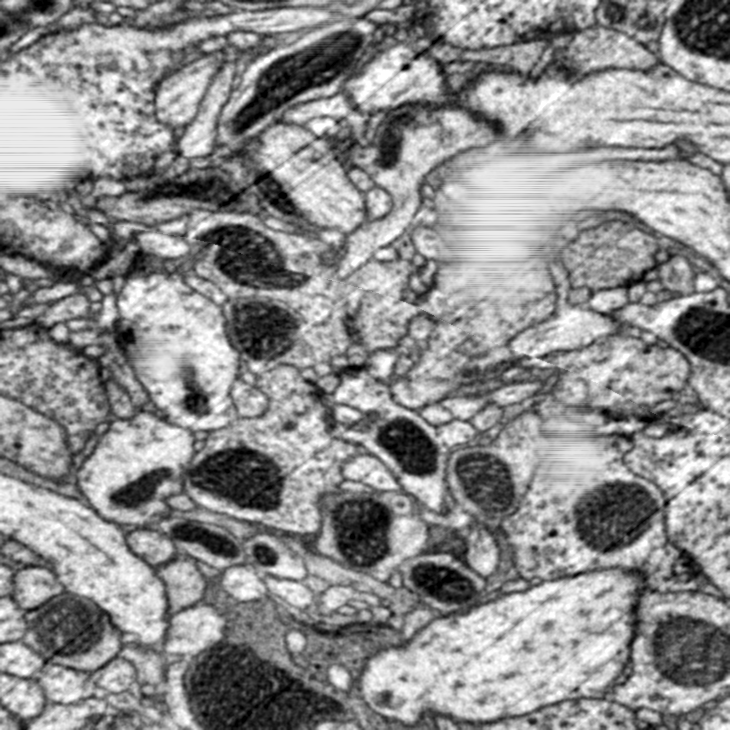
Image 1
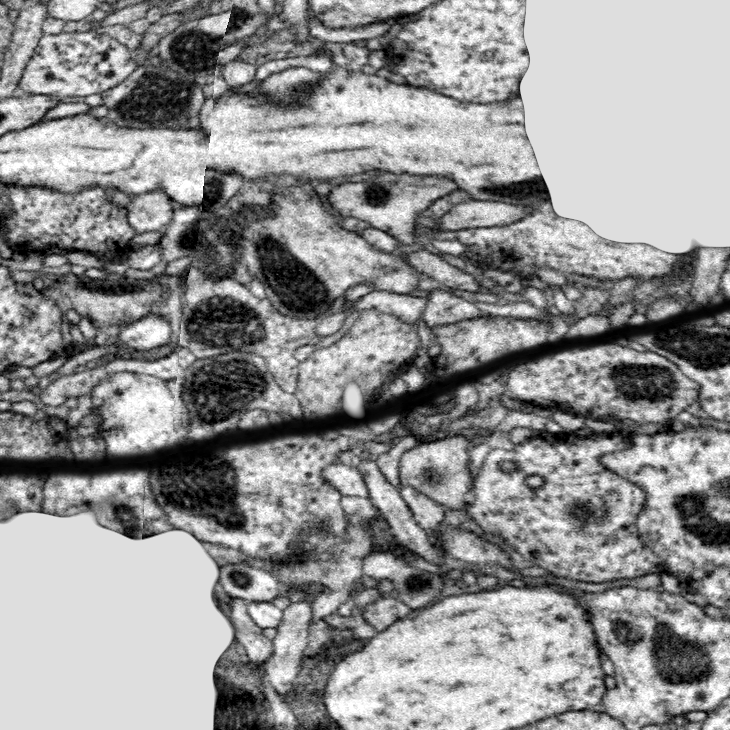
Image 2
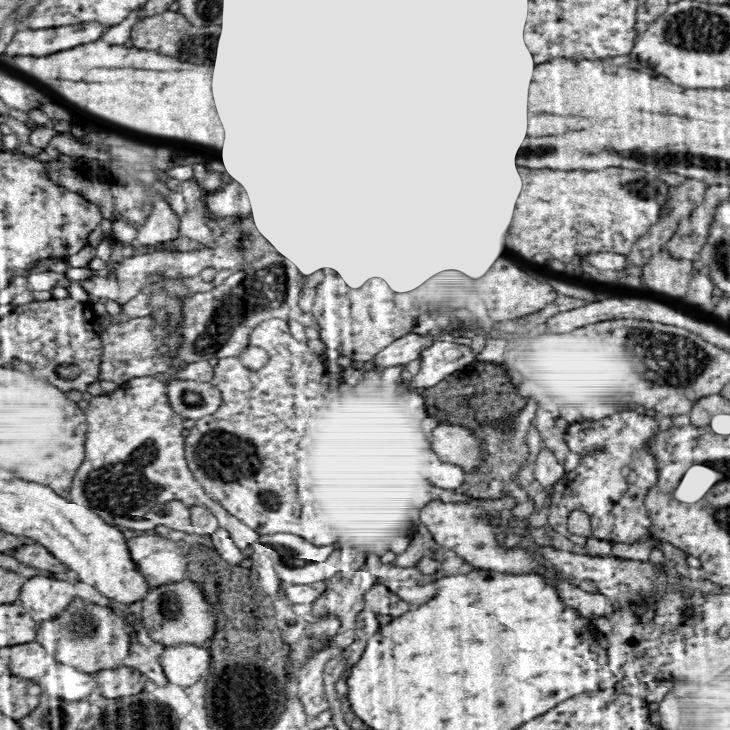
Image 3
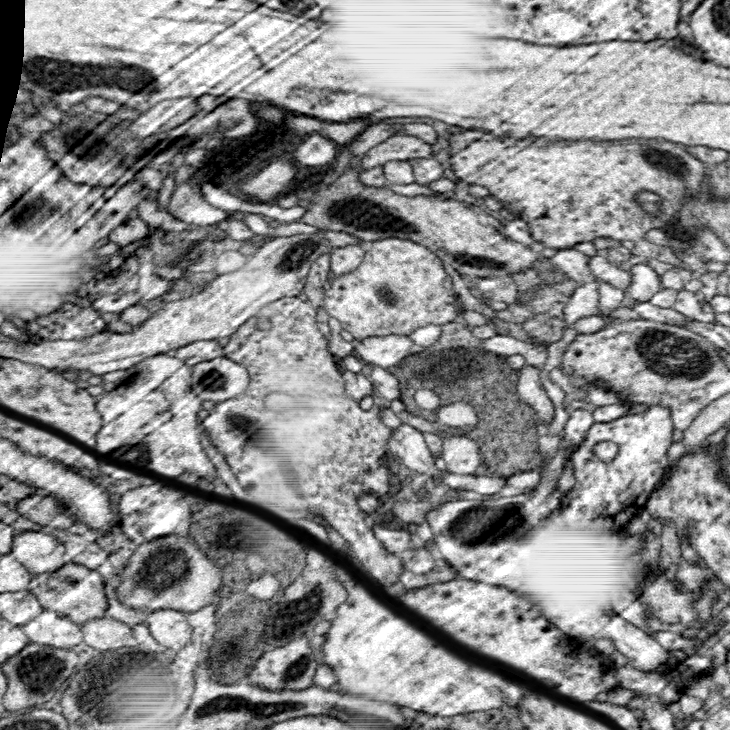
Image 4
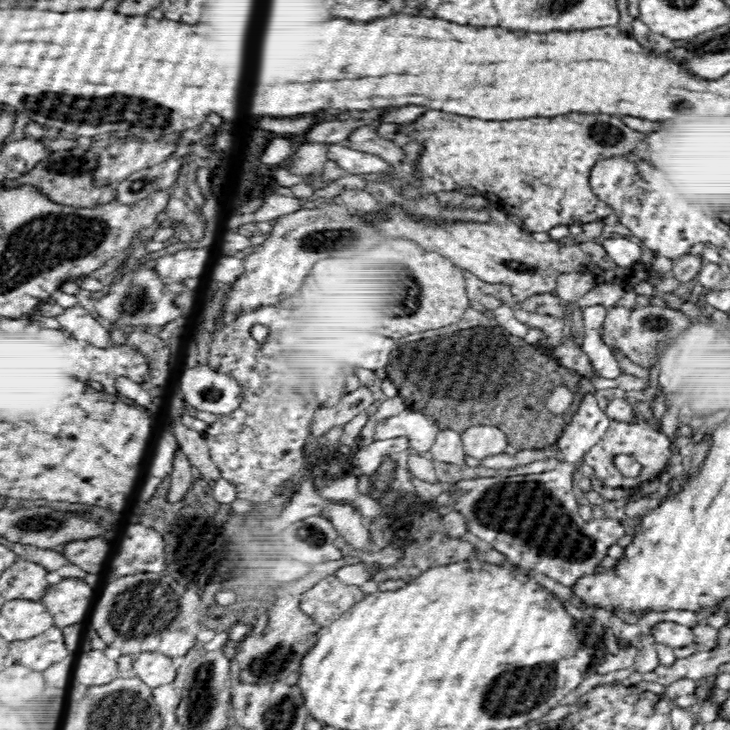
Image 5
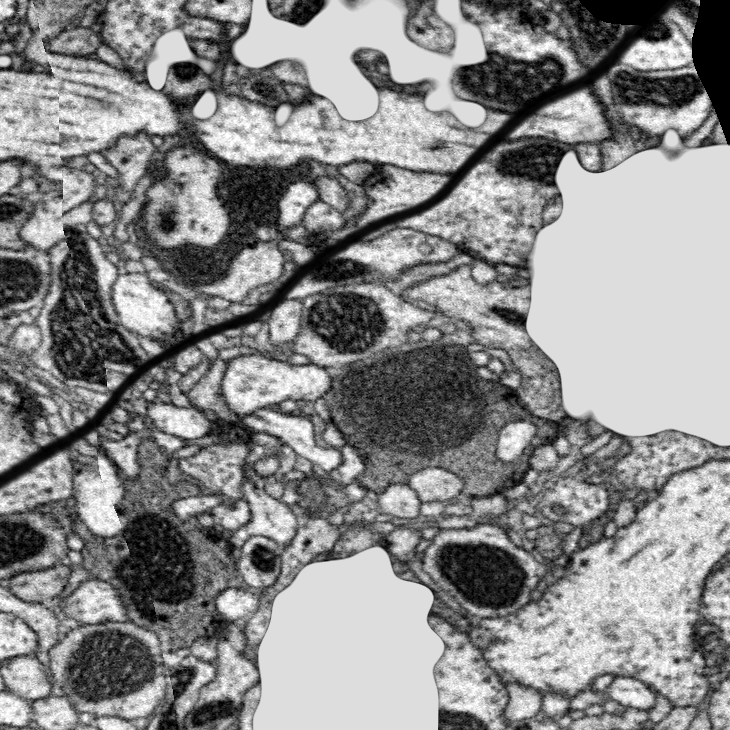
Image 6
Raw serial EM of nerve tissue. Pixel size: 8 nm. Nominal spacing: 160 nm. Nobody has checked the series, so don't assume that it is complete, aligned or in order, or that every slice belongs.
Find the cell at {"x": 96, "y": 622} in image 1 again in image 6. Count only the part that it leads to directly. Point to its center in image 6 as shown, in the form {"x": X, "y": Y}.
{"x": 27, "y": 677}

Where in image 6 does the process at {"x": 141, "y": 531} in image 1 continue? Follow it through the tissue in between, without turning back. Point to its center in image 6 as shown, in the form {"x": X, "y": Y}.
{"x": 96, "y": 602}

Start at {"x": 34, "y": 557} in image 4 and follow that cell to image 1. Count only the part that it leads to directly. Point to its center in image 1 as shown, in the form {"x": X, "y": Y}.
{"x": 34, "y": 585}

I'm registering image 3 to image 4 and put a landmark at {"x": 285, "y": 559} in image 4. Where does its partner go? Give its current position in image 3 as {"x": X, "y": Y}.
{"x": 283, "y": 618}

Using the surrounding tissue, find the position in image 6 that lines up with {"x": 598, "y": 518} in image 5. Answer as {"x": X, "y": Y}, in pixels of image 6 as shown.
{"x": 540, "y": 563}

